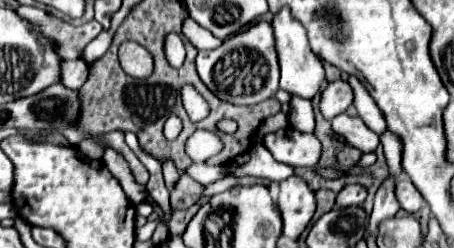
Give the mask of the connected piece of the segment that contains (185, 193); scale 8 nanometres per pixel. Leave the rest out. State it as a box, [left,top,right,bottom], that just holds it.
[170,173,202,209]

